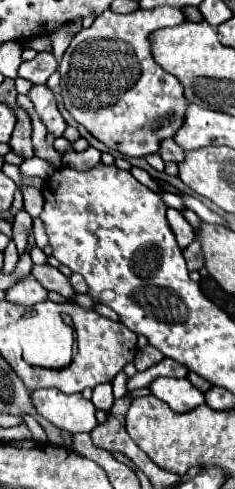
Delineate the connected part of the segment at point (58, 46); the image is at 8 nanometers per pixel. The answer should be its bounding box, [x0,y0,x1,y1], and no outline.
[50,21,82,61]

